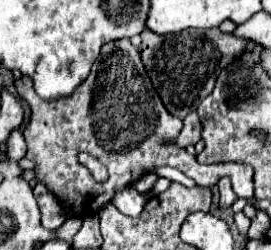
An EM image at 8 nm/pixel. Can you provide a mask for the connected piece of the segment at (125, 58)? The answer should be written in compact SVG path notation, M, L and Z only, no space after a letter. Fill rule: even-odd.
M130 40L108 42L94 62L90 76L66 98L42 100L34 92L32 80L26 76L16 80L16 92L30 106L30 122L24 128L24 138L28 142L26 158L36 164L36 182L46 184L56 200L62 206L68 206L76 218L98 214L104 204L122 192L122 188L134 186L138 178L160 166L180 168L198 186L208 188L228 176L240 198L254 196L250 166L236 162L202 166L196 162L196 156L188 156L184 148L176 146L176 134L182 128L182 120L162 106L162 100L144 70L138 48L134 48ZM78 152L96 156L108 168L110 178L106 184L80 184L80 166L76 166Z

